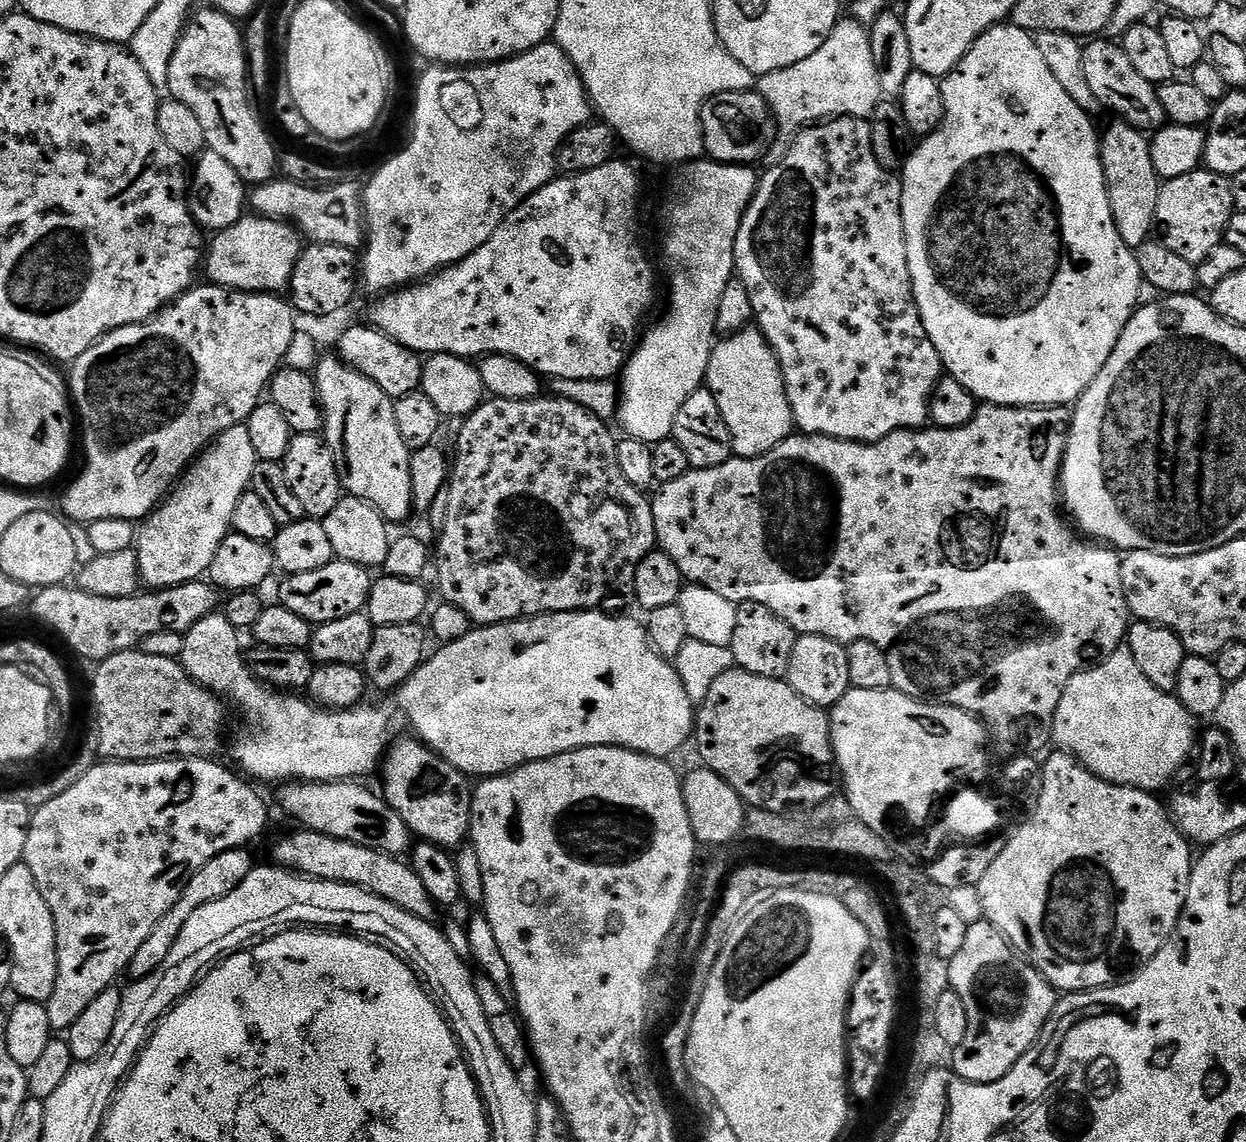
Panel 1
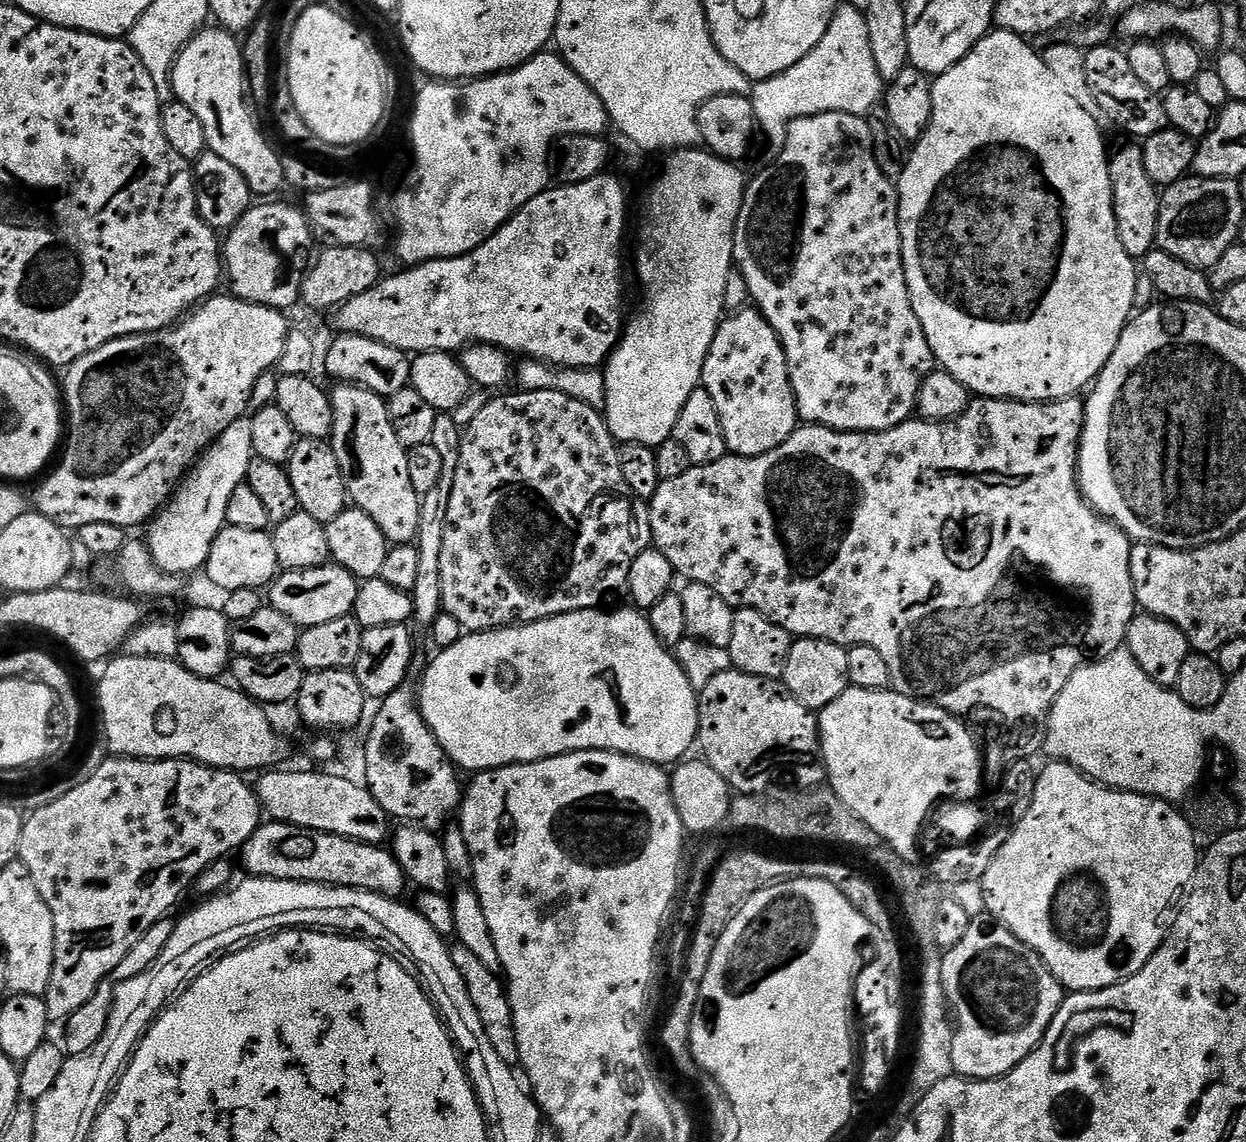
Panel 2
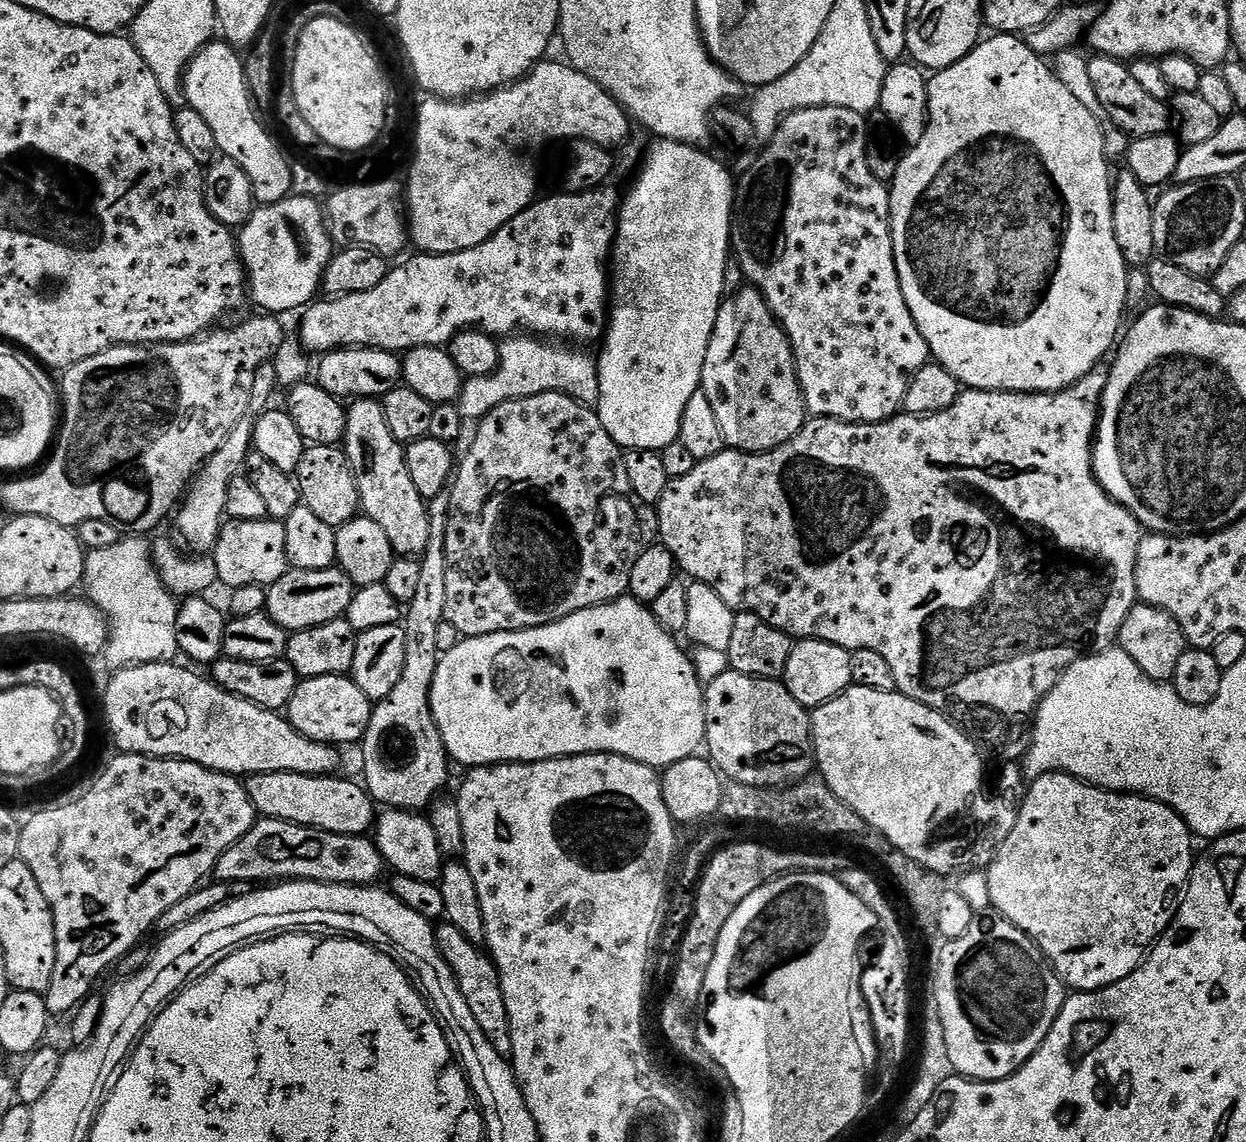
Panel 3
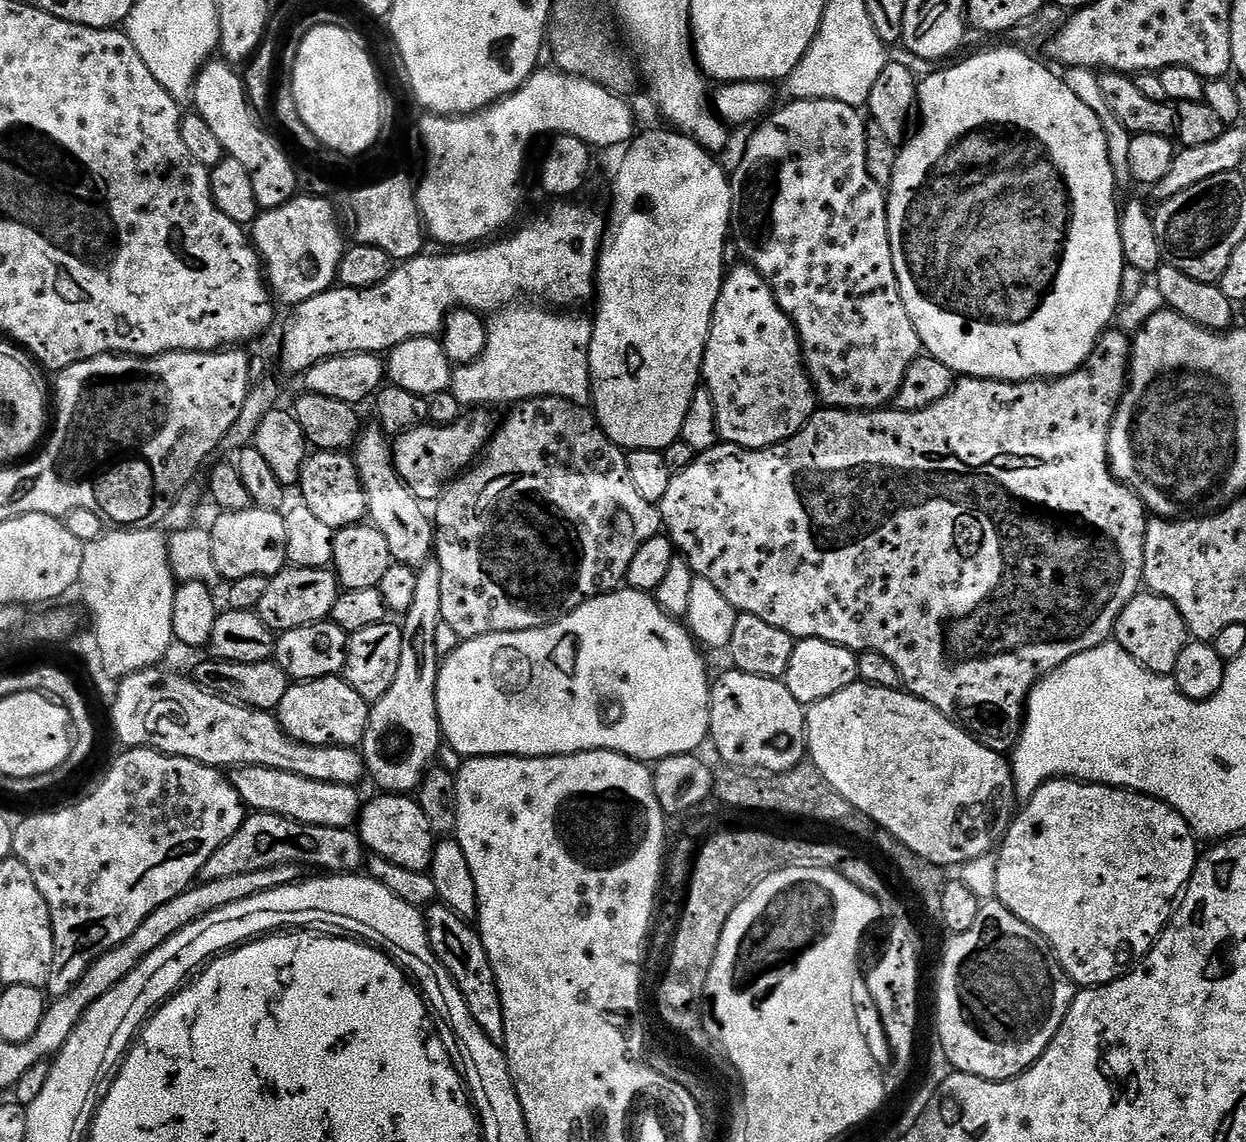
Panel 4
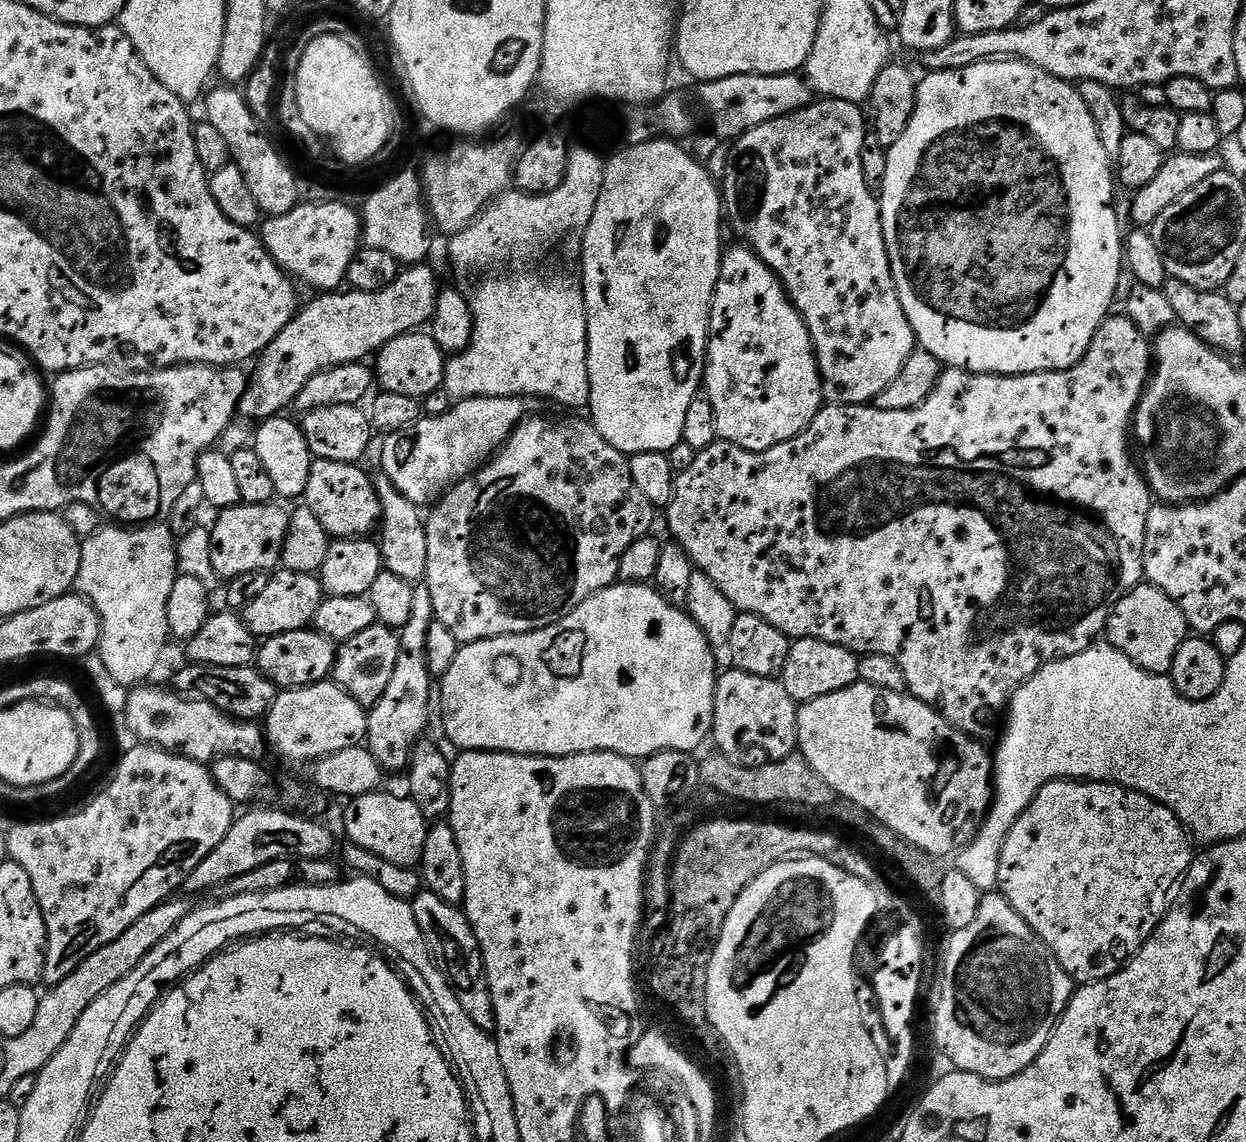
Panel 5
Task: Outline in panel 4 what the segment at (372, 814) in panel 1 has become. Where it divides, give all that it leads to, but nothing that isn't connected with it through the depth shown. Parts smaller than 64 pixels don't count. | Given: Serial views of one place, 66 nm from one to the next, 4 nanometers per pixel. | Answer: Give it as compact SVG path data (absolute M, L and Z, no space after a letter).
M242 766L231 769L230 779L234 790L242 798L245 809L252 812L273 812L310 826L352 828L357 823L362 799L353 786L318 782L290 774L286 770L270 770L266 766Z

